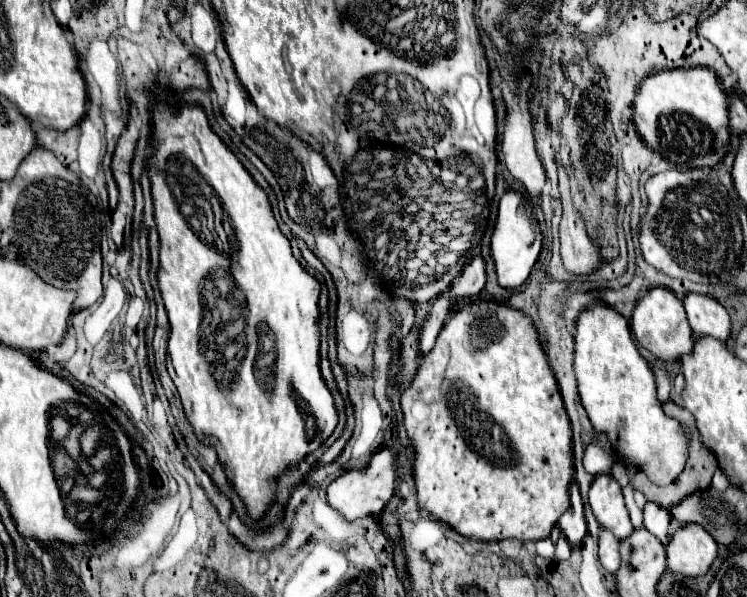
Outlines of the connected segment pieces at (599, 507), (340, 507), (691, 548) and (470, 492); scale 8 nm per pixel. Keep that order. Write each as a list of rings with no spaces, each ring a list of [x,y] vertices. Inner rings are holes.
[[[600,473],[594,477],[588,501],[594,511],[594,517],[602,527],[612,531],[618,539],[630,535],[634,527],[630,523],[630,513],[624,503],[622,487],[610,473]]]
[[[382,449],[372,455],[366,469],[348,469],[338,479],[334,479],[328,485],[328,503],[334,507],[346,521],[356,521],[360,517],[378,515],[388,499],[394,493],[394,481],[396,481],[396,459],[390,449]]]
[[[700,525],[680,527],[666,547],[668,567],[686,577],[704,575],[718,555],[718,543]]]
[[[494,301],[468,303],[468,305],[464,305],[464,309],[454,311],[450,315],[450,319],[444,323],[434,349],[430,351],[430,355],[426,355],[426,359],[422,359],[412,385],[402,393],[402,411],[404,411],[404,427],[414,445],[414,481],[416,481],[416,489],[418,489],[418,503],[422,509],[426,509],[436,519],[448,523],[462,537],[470,537],[476,541],[518,539],[522,543],[528,543],[528,541],[540,541],[540,539],[550,537],[558,517],[568,507],[568,489],[574,481],[572,429],[570,429],[570,421],[568,421],[568,415],[564,409],[564,401],[562,401],[558,383],[554,379],[554,373],[552,373],[552,369],[546,361],[546,355],[542,351],[542,345],[538,341],[536,327],[528,315],[524,315],[522,311],[518,311],[510,305],[494,303]],[[452,339],[456,339],[456,349],[452,349],[452,345],[450,345]],[[450,355],[456,355],[456,363],[450,361]]]

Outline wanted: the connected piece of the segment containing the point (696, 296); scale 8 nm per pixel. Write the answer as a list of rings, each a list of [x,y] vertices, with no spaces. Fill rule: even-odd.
[[[688,293],[684,299],[684,307],[694,335],[712,335],[720,341],[728,339],[730,317],[714,297],[702,293]]]

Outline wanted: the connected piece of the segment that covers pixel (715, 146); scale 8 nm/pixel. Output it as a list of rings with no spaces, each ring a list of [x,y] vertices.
[[[668,69],[648,75],[636,93],[632,103],[634,125],[648,149],[660,153],[672,165],[688,167],[712,167],[726,155],[726,143],[730,141],[728,127],[728,97],[720,89],[720,83],[712,69]]]

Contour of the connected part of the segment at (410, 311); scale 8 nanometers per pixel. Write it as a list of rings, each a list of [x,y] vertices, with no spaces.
[[[398,299],[396,303],[394,303],[394,309],[396,309],[396,313],[398,313],[398,317],[400,317],[400,331],[401,338],[404,335],[408,335],[410,333],[410,329],[412,329],[412,319],[414,319],[414,307],[408,303],[408,301],[404,301],[404,299]]]

